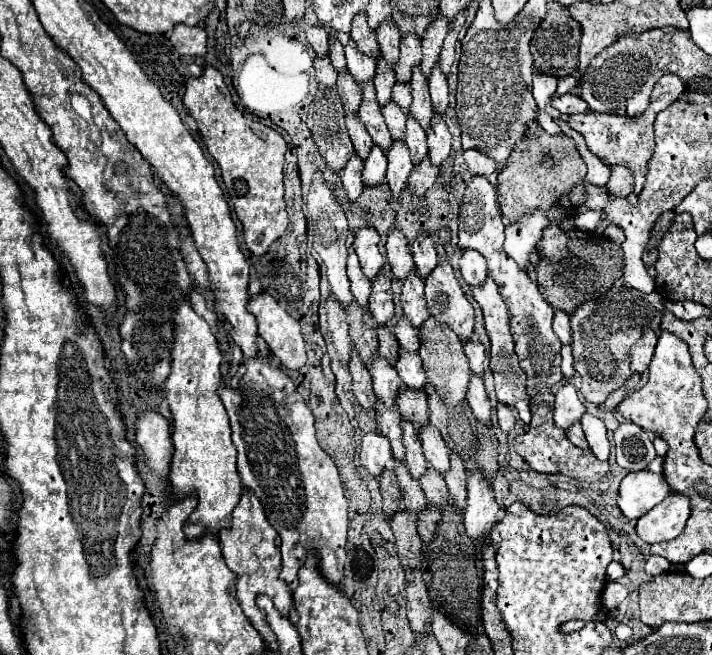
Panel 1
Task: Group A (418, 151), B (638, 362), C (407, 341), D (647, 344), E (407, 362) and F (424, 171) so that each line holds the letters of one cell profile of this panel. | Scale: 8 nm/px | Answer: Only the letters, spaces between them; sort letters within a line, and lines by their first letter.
A
B D
C
E
F

